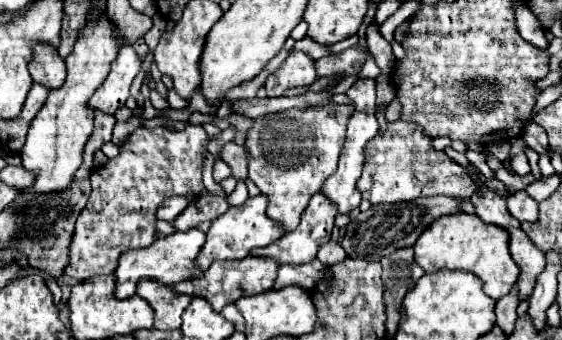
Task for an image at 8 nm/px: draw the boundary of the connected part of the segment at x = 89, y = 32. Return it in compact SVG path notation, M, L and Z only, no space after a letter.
M102 16L100 22L86 24L80 30L74 52L66 60L64 86L60 90L48 92L48 100L44 108L30 122L26 144L20 156L22 156L22 164L28 166L28 170L36 170L36 186L22 190L16 202L22 202L24 198L32 198L36 194L62 190L64 186L68 186L68 182L72 180L72 174L82 164L84 146L92 134L94 116L88 114L86 100L102 86L118 50L120 50L120 40L116 38L116 30L106 16Z

